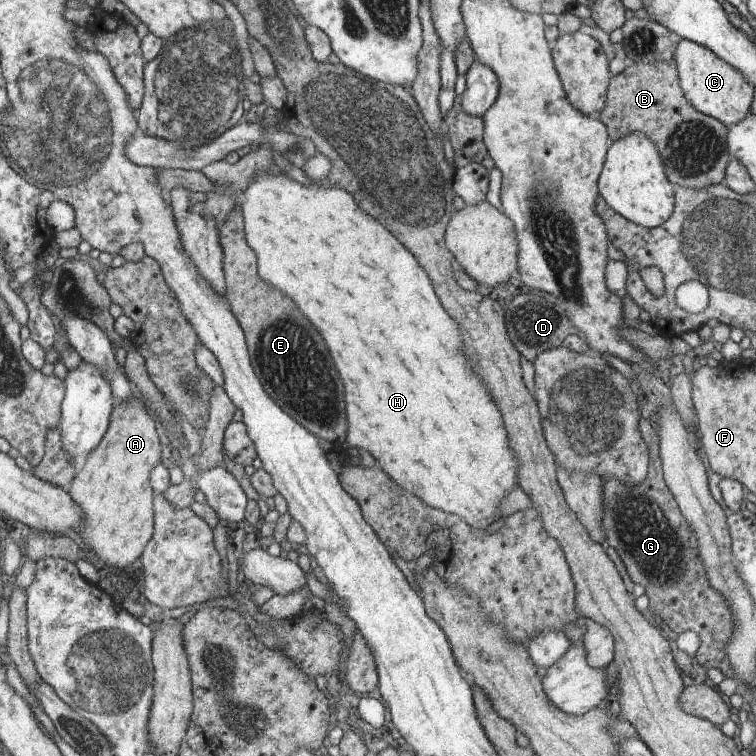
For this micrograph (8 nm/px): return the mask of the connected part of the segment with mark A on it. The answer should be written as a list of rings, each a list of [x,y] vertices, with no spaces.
[[[137,395],[128,403],[114,404],[111,420],[101,444],[83,461],[78,477],[74,478],[73,486],[68,488],[68,494],[73,502],[81,508],[83,523],[79,526],[79,534],[92,552],[98,555],[99,560],[106,567],[124,571],[140,558],[144,546],[149,545],[154,526],[154,508],[152,508],[152,480],[148,478],[151,471],[160,463],[160,454],[164,449],[158,440],[156,424],[152,416],[144,410],[144,401]]]

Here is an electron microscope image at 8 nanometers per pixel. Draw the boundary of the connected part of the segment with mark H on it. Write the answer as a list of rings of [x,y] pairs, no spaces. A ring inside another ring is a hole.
[[[258,171],[250,185],[244,190],[244,202],[240,203],[242,219],[244,219],[245,238],[248,240],[248,244],[256,252],[257,256],[257,274],[260,275],[261,280],[266,283],[272,284],[273,288],[276,288],[282,294],[286,294],[288,298],[292,298],[296,302],[296,306],[302,310],[302,314],[306,314],[308,322],[312,322],[312,326],[316,330],[322,330],[322,338],[326,338],[326,346],[330,346],[330,354],[334,354],[334,362],[338,362],[338,374],[342,374],[342,382],[346,386],[346,418],[350,418],[350,426],[348,426],[348,434],[346,439],[346,447],[350,449],[363,448],[367,450],[376,459],[377,466],[382,469],[385,474],[389,475],[389,478],[402,489],[411,491],[418,495],[426,504],[434,509],[445,511],[446,513],[457,515],[466,520],[466,523],[470,524],[470,527],[478,527],[480,529],[486,529],[492,524],[497,524],[500,518],[504,518],[501,514],[502,502],[510,496],[511,491],[518,485],[517,471],[519,465],[517,459],[514,457],[513,450],[509,446],[508,432],[505,430],[504,420],[501,418],[501,412],[497,410],[494,405],[493,399],[489,396],[489,392],[485,390],[483,383],[479,380],[478,376],[472,374],[472,366],[468,366],[468,360],[462,356],[460,348],[463,345],[461,335],[459,334],[458,324],[450,316],[446,314],[445,308],[442,308],[436,292],[433,290],[432,280],[429,279],[429,275],[425,272],[420,263],[417,262],[416,256],[412,255],[402,243],[400,243],[380,222],[377,222],[372,216],[369,216],[365,211],[362,211],[358,203],[353,200],[353,196],[348,191],[340,190],[337,187],[322,187],[315,182],[310,186],[304,186],[300,182],[290,180],[286,174],[274,175],[272,173]]]

